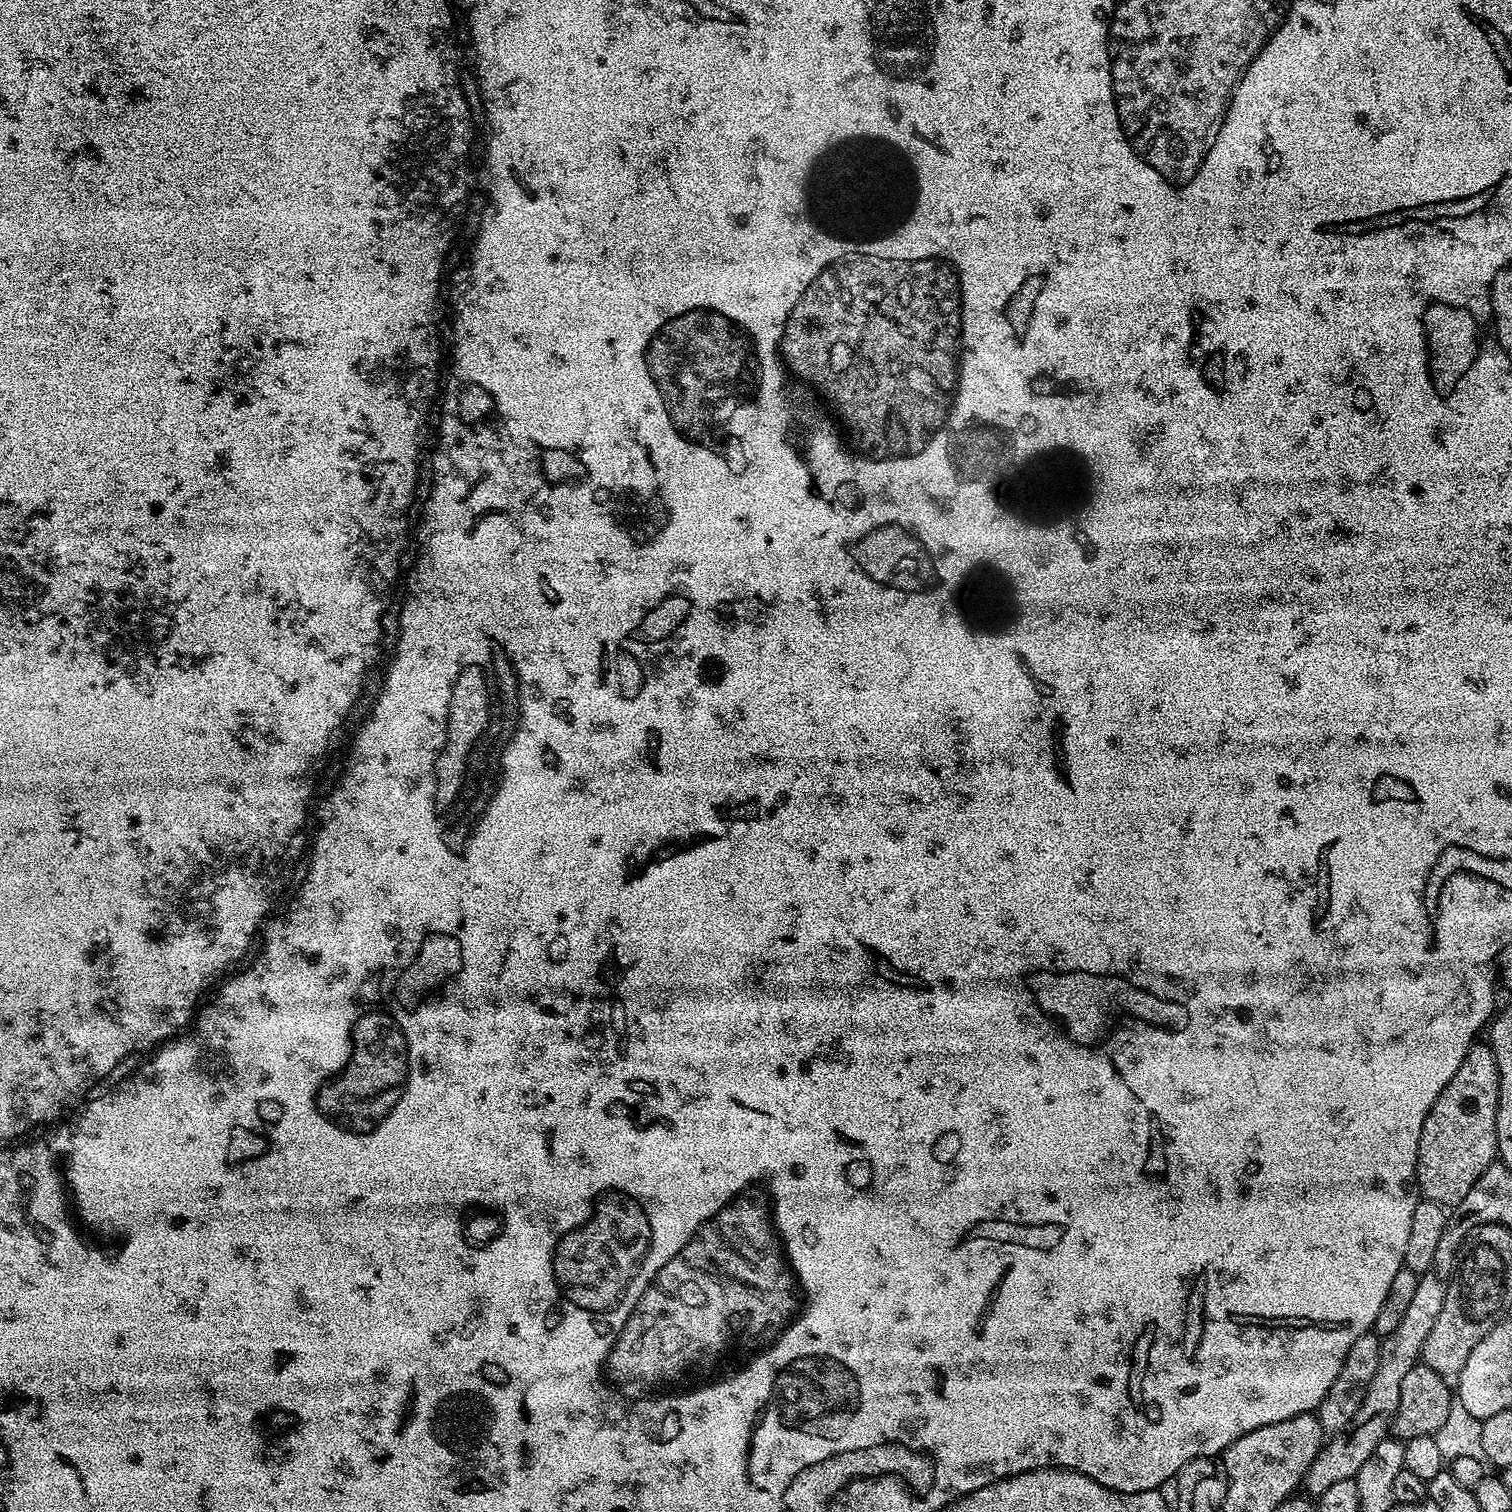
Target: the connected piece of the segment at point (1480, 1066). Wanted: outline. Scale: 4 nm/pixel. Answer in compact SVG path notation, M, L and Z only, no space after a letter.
M1477 1042L1462 1058L1462 1066L1458 1066L1458 1074L1446 1082L1446 1090L1438 1094L1430 1114L1426 1114L1426 1122L1422 1122L1422 1138L1418 1142L1418 1158L1416 1159L1415 1187L1425 1200L1433 1200L1436 1204L1454 1206L1470 1194L1470 1186L1482 1178L1490 1165L1497 1159L1496 1151L1496 1119L1498 1118L1498 1102L1500 1101L1500 1075L1498 1062L1492 1053L1492 1045L1488 1042Z

